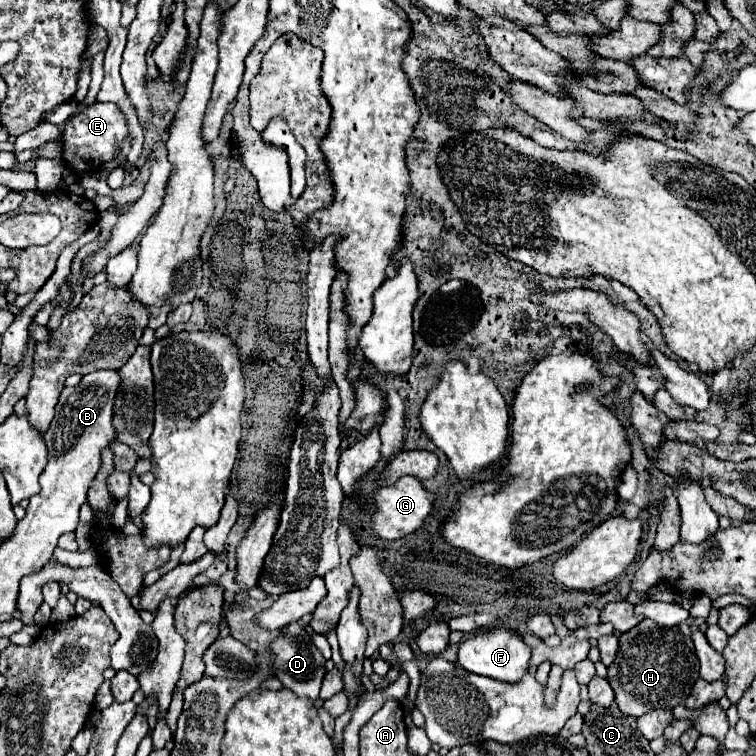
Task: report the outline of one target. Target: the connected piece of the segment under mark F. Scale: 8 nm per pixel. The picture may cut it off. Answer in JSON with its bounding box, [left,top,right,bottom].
[458,626,530,682]

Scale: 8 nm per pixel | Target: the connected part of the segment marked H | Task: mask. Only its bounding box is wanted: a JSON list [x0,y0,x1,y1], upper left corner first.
[608,620,700,716]

